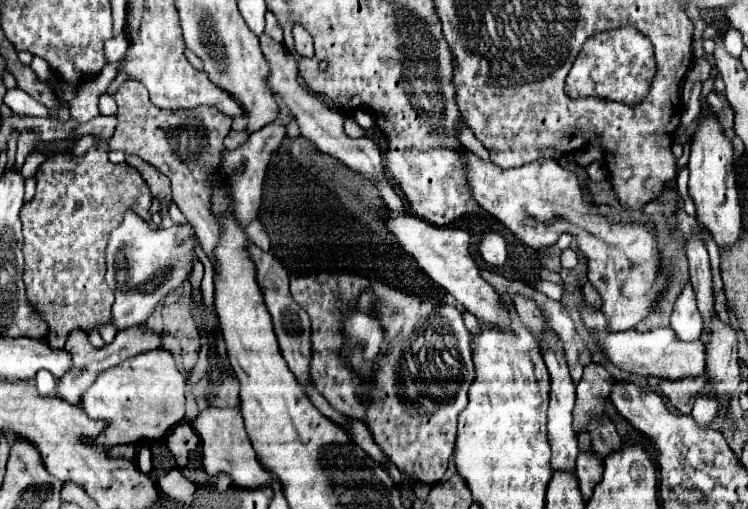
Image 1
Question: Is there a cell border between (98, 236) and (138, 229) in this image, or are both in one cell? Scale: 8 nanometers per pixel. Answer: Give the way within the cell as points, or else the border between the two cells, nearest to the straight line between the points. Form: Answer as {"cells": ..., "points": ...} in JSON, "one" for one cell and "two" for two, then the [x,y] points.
{"cells":"two","points":[[106,255],[106,249],[110,240],[110,233],[115,228],[118,228],[118,225],[122,224],[125,214],[128,212]]}

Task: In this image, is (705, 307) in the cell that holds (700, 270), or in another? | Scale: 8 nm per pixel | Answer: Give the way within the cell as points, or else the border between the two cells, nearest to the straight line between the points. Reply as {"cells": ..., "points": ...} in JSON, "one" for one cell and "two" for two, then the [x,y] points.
{"cells":"one","points":[[704,289]]}

